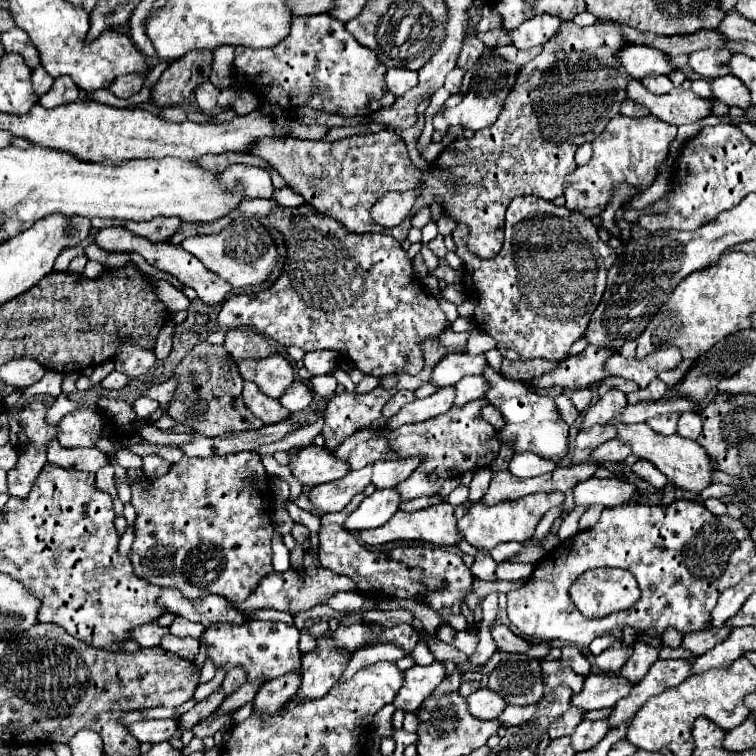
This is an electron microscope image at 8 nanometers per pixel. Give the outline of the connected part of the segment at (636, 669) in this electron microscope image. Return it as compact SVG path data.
M636 642L630 660L620 668L618 676L636 684L636 682L640 682L640 678L644 678L644 674L650 670L652 662L656 662L656 660L658 660L656 648L652 648L650 644L644 644L644 642Z

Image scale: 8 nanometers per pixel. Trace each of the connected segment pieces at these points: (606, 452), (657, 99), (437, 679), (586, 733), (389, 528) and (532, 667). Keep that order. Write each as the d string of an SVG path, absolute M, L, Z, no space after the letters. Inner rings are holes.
M608 440L604 442L602 446L598 446L594 452L592 452L592 462L596 464L606 464L606 462L622 462L626 456L630 454L628 446L624 446L622 442L616 442L616 440Z
M628 80L626 86L626 98L642 104L650 110L650 114L654 114L656 118L680 126L680 124L692 124L698 122L700 118L710 114L712 104L708 100L702 102L700 96L696 96L692 90L682 90L682 88L674 88L670 94L650 94L648 90L644 90L644 86L638 80Z
M434 662L428 666L418 664L404 672L404 686L396 694L393 704L396 709L414 712L430 696L430 692L444 680L444 664Z
M596 720L596 722L580 722L574 730L574 734L570 736L572 740L572 748L576 752L582 750L590 750L592 746L596 746L608 732L608 726L604 726L604 720Z
M442 502L440 506L430 506L428 510L418 510L418 512L396 512L384 526L376 528L376 530L366 530L360 534L362 542L368 546L378 546L378 544L386 544L386 542L402 542L402 540L420 540L420 542L428 542L428 544L436 544L436 546L456 546L462 536L458 532L458 524L456 524L456 514L454 514L454 506L448 502Z
M502 652L500 664L488 676L488 688L500 694L506 704L536 704L544 694L540 660L526 654Z

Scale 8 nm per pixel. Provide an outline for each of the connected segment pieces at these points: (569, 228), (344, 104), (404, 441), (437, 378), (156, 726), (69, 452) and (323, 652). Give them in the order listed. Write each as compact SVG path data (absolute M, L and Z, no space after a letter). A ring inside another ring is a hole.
M536 196L514 198L506 212L506 238L504 250L494 258L482 260L470 254L462 240L462 226L458 224L452 232L456 254L464 258L464 292L466 298L476 306L474 324L498 342L498 350L508 360L562 360L568 356L570 346L584 336L592 310L596 310L604 288L606 274L616 262L616 250L604 242L596 226L580 212L554 206Z
M316 14L316 16L298 16L292 18L290 34L272 48L246 48L236 46L236 56L232 62L232 68L244 78L256 86L260 92L260 100L268 100L272 106L278 106L282 110L298 108L298 106L310 106L314 110L326 112L326 114L338 114L344 118L352 116L368 116L374 110L388 108L396 100L396 96L386 88L384 74L386 66L368 50L366 46L360 46L346 30L342 22L336 22L328 14Z
M484 398L476 400L476 402L468 402L468 406L462 408L450 408L448 412L426 420L426 422L418 422L418 424L404 424L396 430L388 430L388 434L384 434L390 442L390 448L398 454L398 458L422 458L420 466L414 470L414 474L400 482L396 486L398 494L402 500L414 500L420 496L432 496L440 490L442 482L448 478L458 478L464 472L476 472L480 468L488 468L492 464L492 460L496 458L498 450L500 450L500 440L498 440L498 432L492 424L488 424L486 420L480 418L480 408L486 406L488 402L484 402ZM428 474L438 474L438 482L430 482Z
M462 352L464 356L458 354L446 354L432 370L432 380L430 384L444 388L444 386L454 386L460 378L464 376L476 376L484 372L486 360L484 356L472 356L468 352Z
M140 720L128 726L130 734L138 742L150 742L158 744L164 740L170 740L176 732L176 720Z
M58 440L46 446L46 454L48 454L48 462L56 466L64 466L64 468L76 466L78 470L86 472L98 472L100 468L110 464L108 456L98 448L62 448Z
M318 638L316 648L310 654L302 656L302 682L290 704L296 706L328 694L348 664L348 658L350 654L336 654L332 638Z

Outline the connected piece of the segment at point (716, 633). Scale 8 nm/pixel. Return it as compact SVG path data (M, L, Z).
M708 628L708 630L700 630L696 634L684 634L682 648L700 656L700 654L708 652L712 646L716 646L718 642L722 642L728 634L730 634L730 630L724 630L724 628Z

